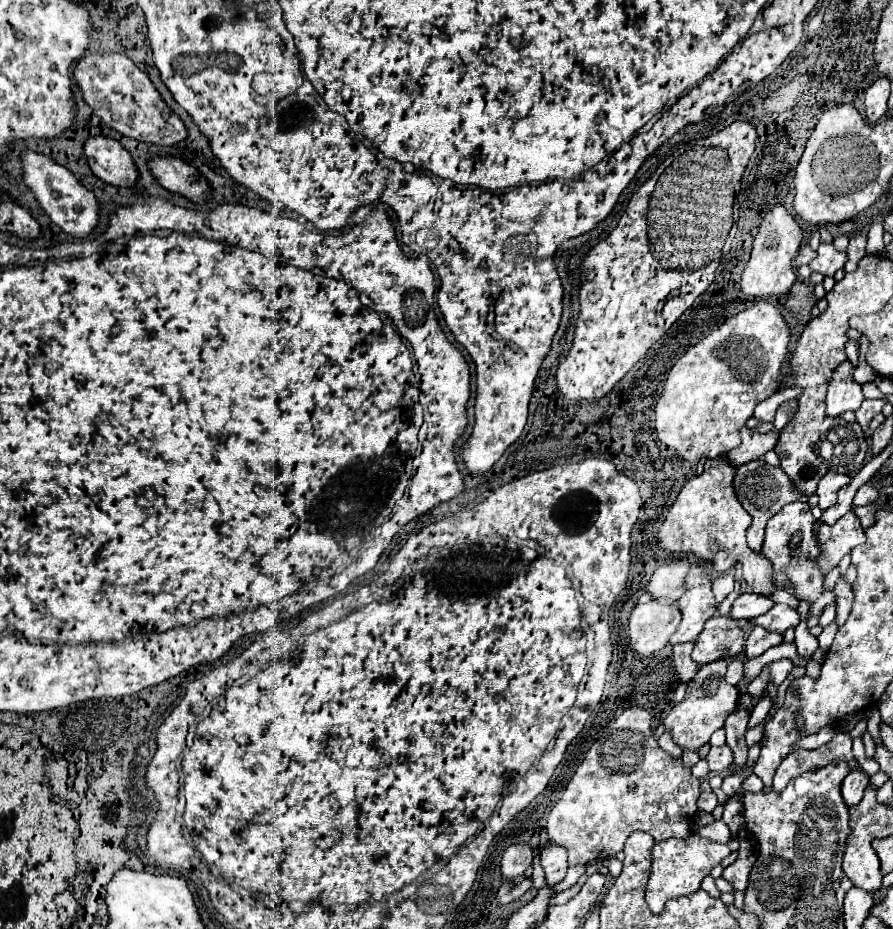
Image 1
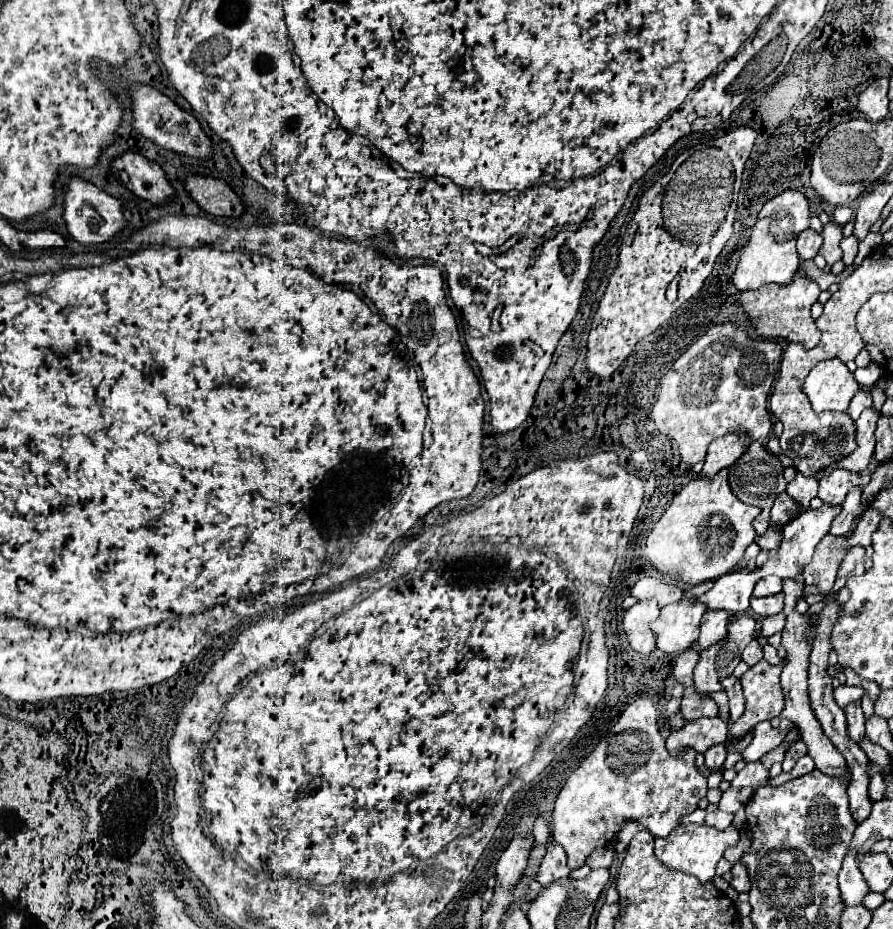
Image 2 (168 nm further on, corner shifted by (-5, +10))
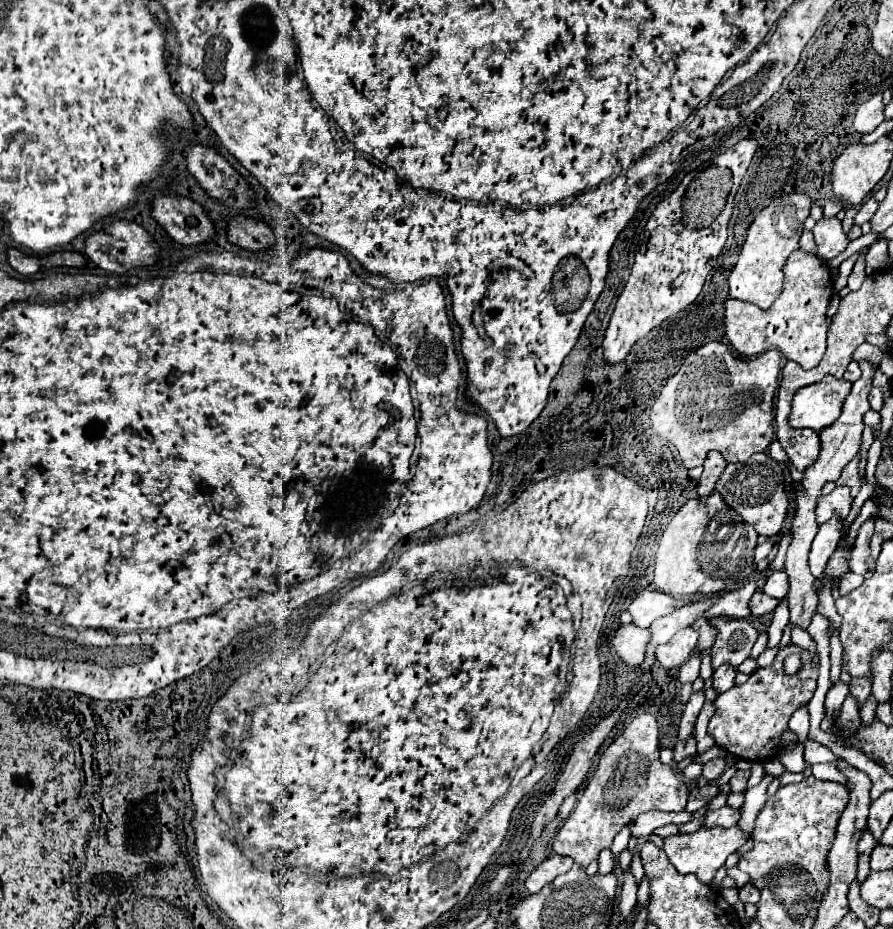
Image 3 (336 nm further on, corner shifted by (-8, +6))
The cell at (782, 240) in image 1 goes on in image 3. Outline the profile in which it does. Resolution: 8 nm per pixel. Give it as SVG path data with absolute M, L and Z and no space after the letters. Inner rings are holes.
M786 194L780 198L774 198L750 224L746 242L742 246L742 252L738 256L736 266L730 272L730 296L736 300L752 302L762 310L768 310L774 302L774 298L780 294L782 286L782 266L788 260L788 256L798 250L798 240L802 236L802 224L808 218L812 200L808 194Z

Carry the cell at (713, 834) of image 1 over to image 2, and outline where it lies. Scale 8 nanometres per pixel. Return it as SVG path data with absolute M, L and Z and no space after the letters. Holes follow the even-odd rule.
M713 810L713 812L709 812L707 814L707 818L705 818L705 824L709 824L709 826L713 826L713 828L717 828L717 830L721 830L721 828L727 828L729 824L731 824L731 820L733 820L733 814L729 814L729 812L723 812L723 810Z

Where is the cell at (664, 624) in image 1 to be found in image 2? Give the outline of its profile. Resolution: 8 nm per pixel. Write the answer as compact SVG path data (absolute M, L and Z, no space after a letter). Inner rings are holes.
M641 600L635 606L631 606L625 612L623 618L623 630L629 638L629 644L641 652L649 654L655 650L655 638L657 634L651 628L651 622L655 622L661 614L661 608L655 600Z

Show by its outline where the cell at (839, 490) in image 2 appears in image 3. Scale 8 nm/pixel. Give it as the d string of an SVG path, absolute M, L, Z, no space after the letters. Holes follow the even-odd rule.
M838 486L832 494L820 498L816 506L816 520L818 524L828 522L832 516L836 516L838 520L844 520L850 512L850 506L852 506L850 490L846 486Z

